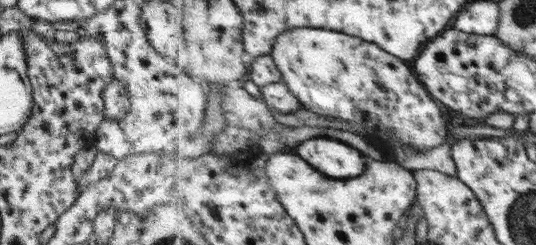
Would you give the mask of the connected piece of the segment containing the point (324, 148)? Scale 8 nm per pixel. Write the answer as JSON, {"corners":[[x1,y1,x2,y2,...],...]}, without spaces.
{"corners":[[324,136,306,140,293,151,328,178,357,178,370,162,358,148]]}

